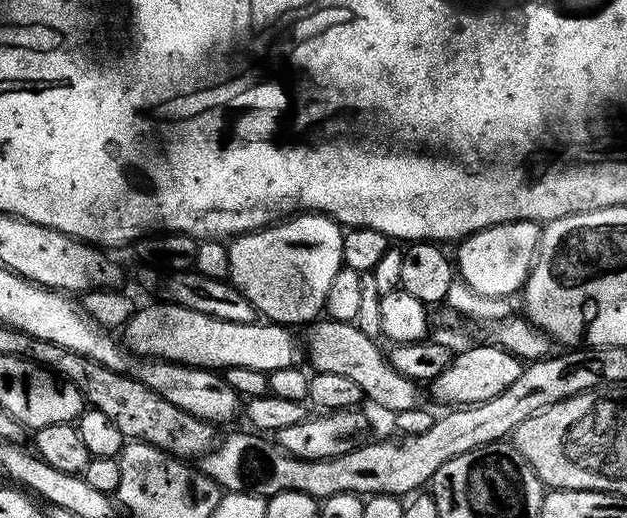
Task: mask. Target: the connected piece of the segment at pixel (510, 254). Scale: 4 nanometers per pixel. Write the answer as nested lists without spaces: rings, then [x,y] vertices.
[[[513,221],[512,223],[493,225],[489,229],[481,229],[477,233],[473,233],[458,244],[457,275],[463,278],[471,289],[475,289],[477,293],[485,294],[487,297],[511,297],[514,296],[514,291],[515,294],[522,292],[535,260],[535,251],[539,248],[540,230],[540,224],[529,221]]]

